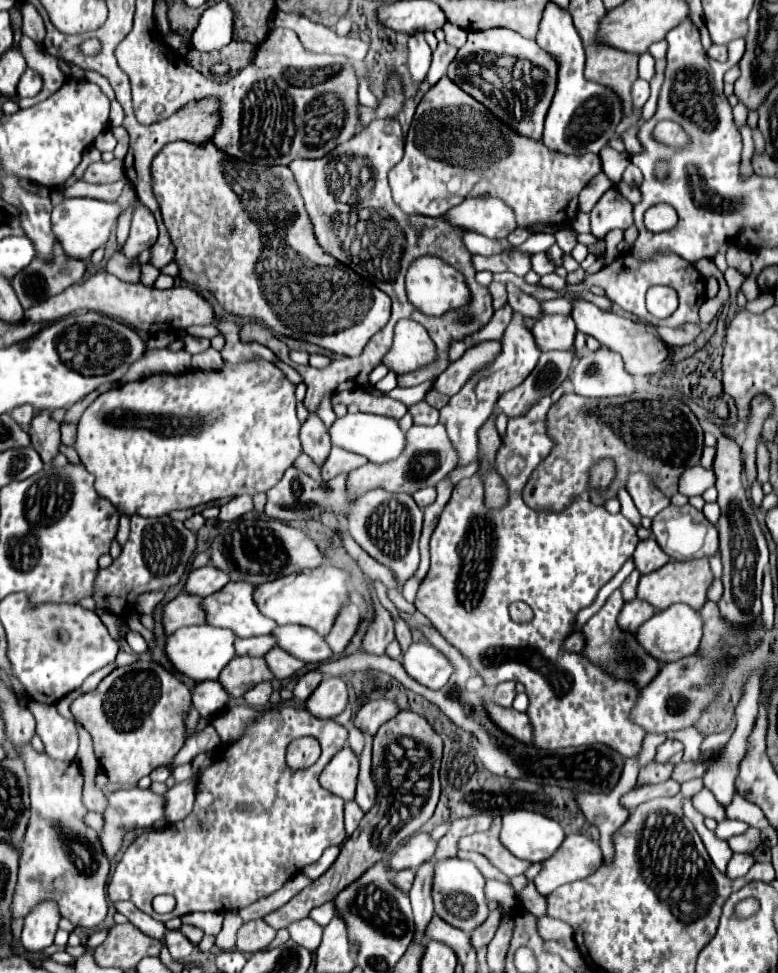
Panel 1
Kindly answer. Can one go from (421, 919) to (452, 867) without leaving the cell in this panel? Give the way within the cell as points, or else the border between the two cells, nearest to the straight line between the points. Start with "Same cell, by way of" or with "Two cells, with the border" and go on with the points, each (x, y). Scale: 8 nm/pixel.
Two cells, with the border (434, 860), (434, 873), (433, 882), (431, 885), (431, 895), (433, 898), (433, 909), (435, 915)

